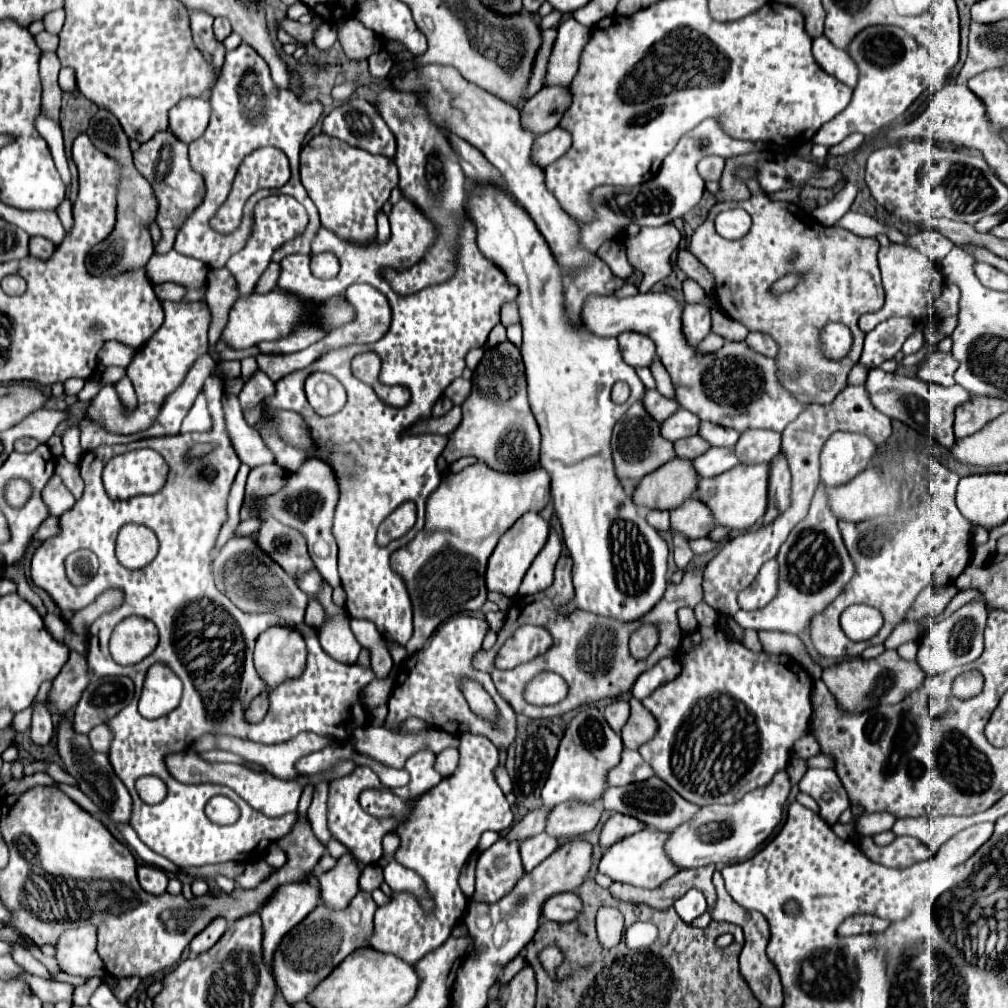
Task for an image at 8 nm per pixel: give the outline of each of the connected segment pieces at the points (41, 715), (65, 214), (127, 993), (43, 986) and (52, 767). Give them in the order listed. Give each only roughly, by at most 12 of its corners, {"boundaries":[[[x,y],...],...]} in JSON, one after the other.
{"boundaries":[[[40,701],[32,709],[32,741],[46,745],[54,725],[48,703]],[[70,199],[56,209],[64,229],[72,229]],[[120,978],[112,991],[121,1003],[137,990],[141,979]],[[24,973],[32,991],[44,1001],[56,1005],[70,1001],[74,985],[46,981]],[[50,762],[46,773],[56,782],[77,785],[59,764]]]}

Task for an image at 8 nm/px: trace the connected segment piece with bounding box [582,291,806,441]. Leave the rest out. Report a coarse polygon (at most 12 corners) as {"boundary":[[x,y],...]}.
{"boundary":[[668,293],[588,295],[598,337],[648,335],[680,407],[678,441],[702,421],[784,427],[804,411],[772,357],[744,341],[698,355]]}

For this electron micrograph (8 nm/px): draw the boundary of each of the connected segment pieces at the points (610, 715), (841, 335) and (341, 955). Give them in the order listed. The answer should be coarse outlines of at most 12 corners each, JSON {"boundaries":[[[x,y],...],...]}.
{"boundaries":[[[626,701],[606,707],[606,721],[620,733],[630,715]],[[830,323],[822,331],[820,349],[840,359],[850,349],[848,327]],[[320,903],[290,929],[272,973],[288,1003],[368,947],[378,905]]]}

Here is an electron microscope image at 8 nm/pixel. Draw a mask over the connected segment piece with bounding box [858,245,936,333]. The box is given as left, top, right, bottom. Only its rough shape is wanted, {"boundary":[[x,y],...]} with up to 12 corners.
{"boundary":[[910,245],[880,247],[885,301],[858,325],[932,317],[936,265]]}

